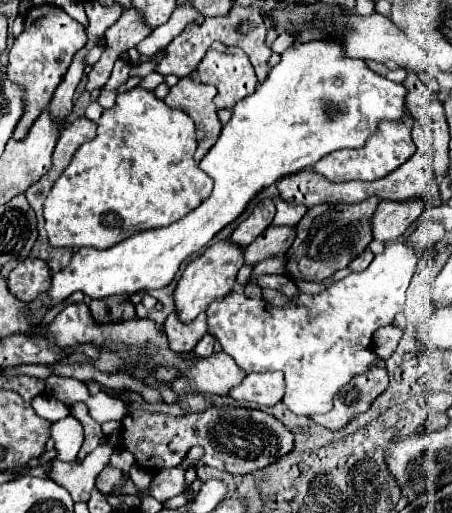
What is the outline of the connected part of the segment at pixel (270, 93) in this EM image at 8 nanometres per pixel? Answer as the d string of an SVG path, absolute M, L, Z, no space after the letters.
M321 39L321 41L293 43L287 51L281 53L281 61L269 71L267 79L257 85L255 93L241 99L233 107L233 117L229 119L227 125L223 125L223 131L217 143L209 149L209 153L199 163L199 167L215 183L211 195L197 209L193 209L183 219L167 227L139 231L129 239L113 245L111 249L75 251L71 263L59 273L51 275L45 307L55 307L63 303L75 291L81 291L91 299L107 299L111 295L133 295L133 293L143 293L149 289L161 289L169 285L179 265L193 253L199 253L201 247L205 247L223 227L233 223L257 193L261 193L281 177L309 169L331 151L363 147L367 137L377 129L379 121L401 119L405 113L405 93L407 91L403 85L373 73L363 59L345 57L343 45L337 41Z

